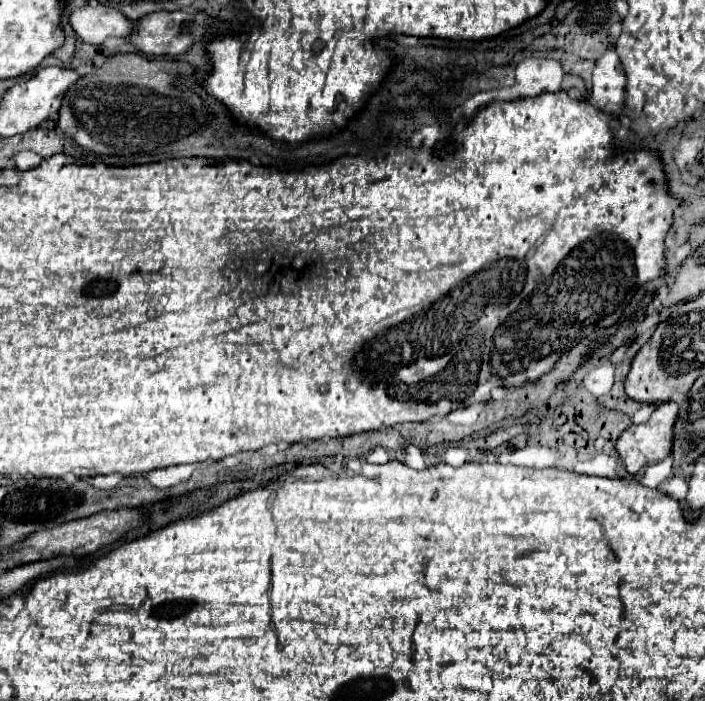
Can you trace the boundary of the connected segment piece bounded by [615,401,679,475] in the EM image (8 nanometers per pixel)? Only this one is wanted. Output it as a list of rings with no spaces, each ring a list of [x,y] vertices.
[[[667,401],[667,403],[659,405],[659,409],[651,415],[649,421],[639,423],[639,425],[631,425],[629,429],[625,429],[621,433],[615,447],[617,447],[617,451],[619,451],[629,473],[635,475],[641,467],[645,467],[649,463],[663,461],[673,453],[673,429],[675,429],[677,417],[679,417],[679,405],[675,401]]]

